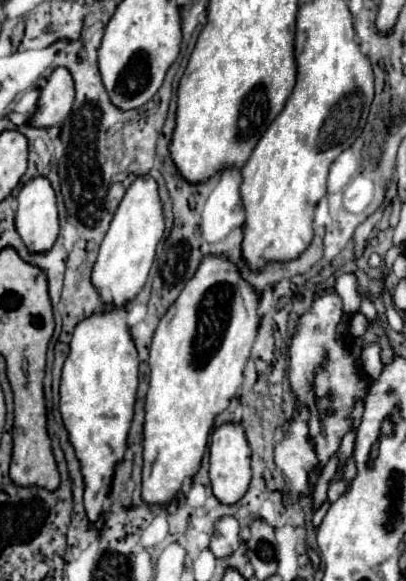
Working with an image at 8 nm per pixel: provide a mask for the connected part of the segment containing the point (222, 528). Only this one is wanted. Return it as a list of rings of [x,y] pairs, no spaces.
[[[223,517],[219,519],[219,523],[215,525],[215,533],[211,539],[211,553],[217,559],[229,557],[237,551],[239,547],[239,523],[233,517]]]

